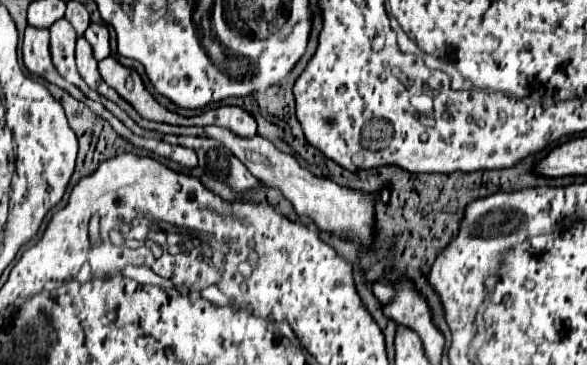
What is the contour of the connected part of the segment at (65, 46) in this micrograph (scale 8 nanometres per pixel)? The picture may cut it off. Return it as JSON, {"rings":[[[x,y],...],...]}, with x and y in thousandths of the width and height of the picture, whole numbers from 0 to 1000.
{"rings":[[[109,47],[99,52],[95,63],[89,63],[89,74],[85,74],[85,145],[89,145],[89,173],[92,173],[92,184],[99,189],[99,200],[102,200],[112,222],[119,222],[119,227],[126,227],[133,244],[140,244],[143,260],[150,260],[153,271],[170,277],[177,293],[184,293],[184,282],[191,282],[191,277],[184,277],[181,266],[174,266],[174,260],[167,260],[164,249],[157,249],[157,244],[140,222],[140,211],[133,205],[129,173],[126,173],[126,118],[129,118],[129,90],[126,90],[123,68],[119,68]]]}

